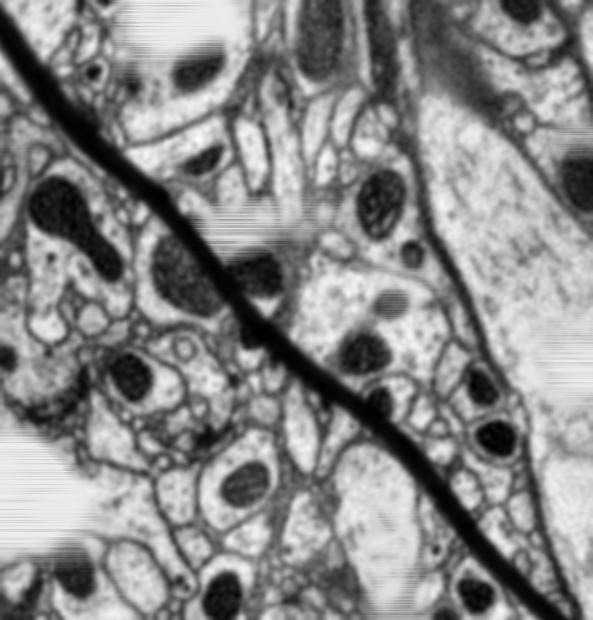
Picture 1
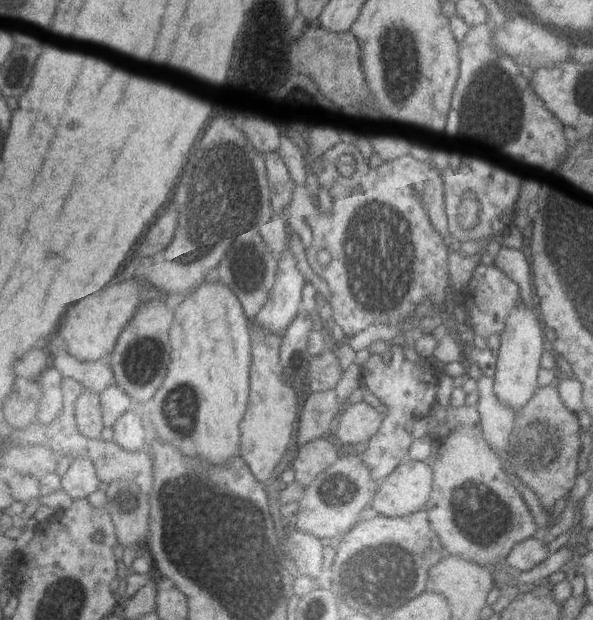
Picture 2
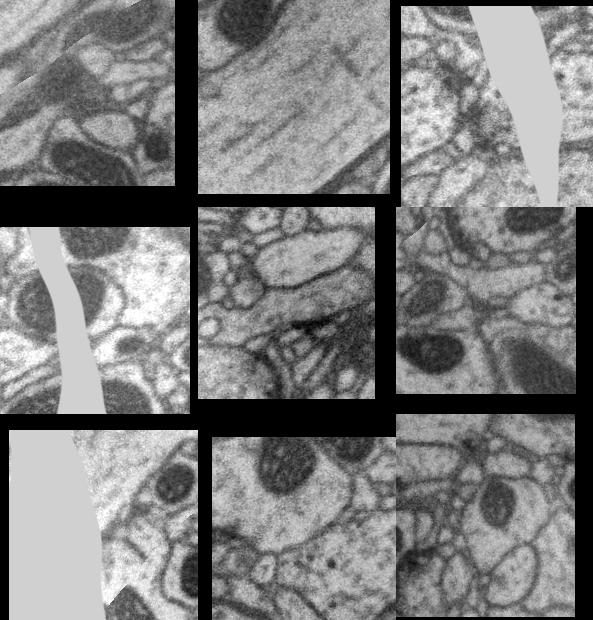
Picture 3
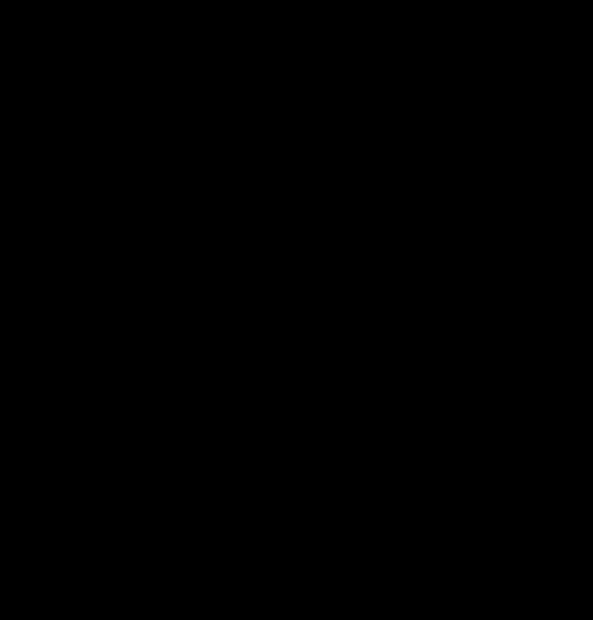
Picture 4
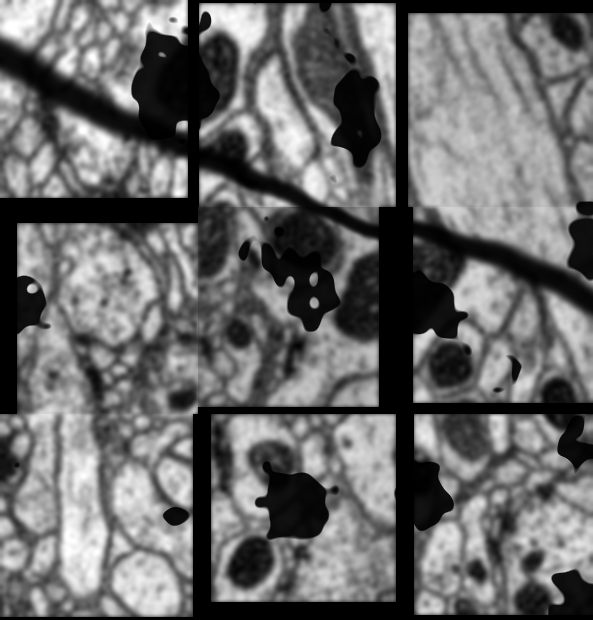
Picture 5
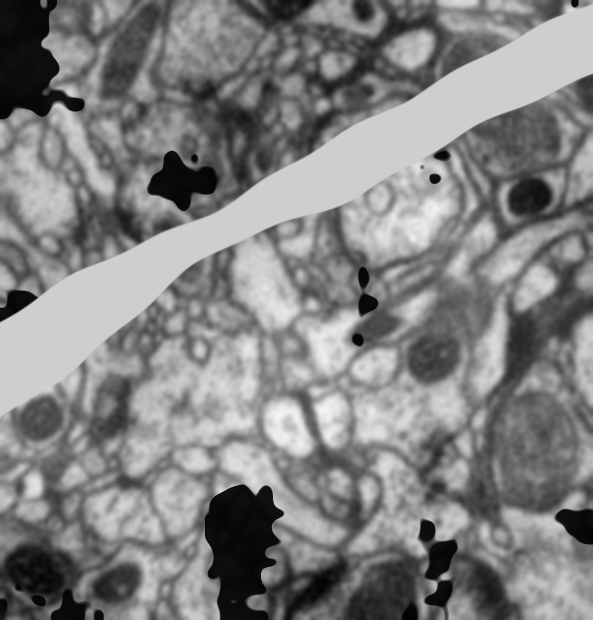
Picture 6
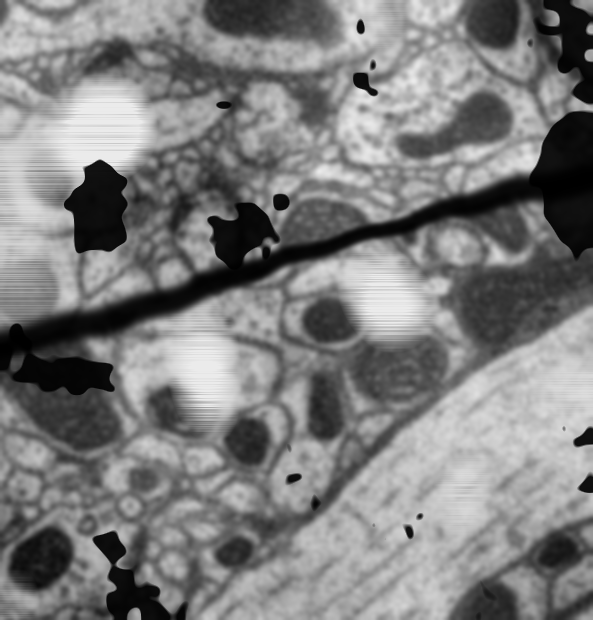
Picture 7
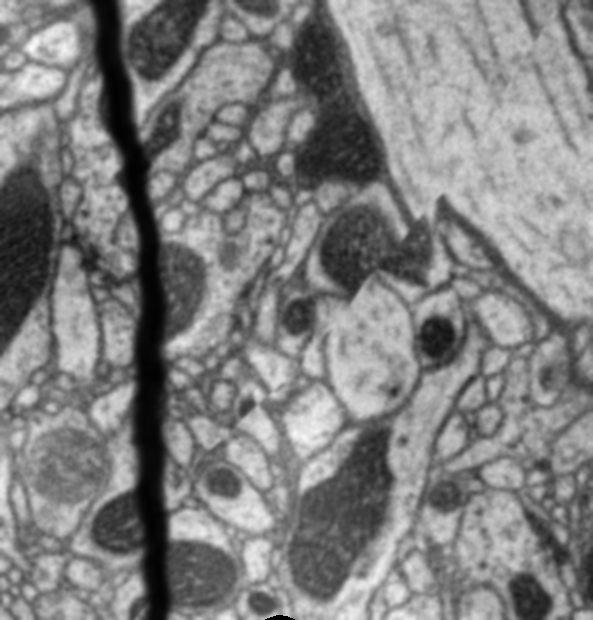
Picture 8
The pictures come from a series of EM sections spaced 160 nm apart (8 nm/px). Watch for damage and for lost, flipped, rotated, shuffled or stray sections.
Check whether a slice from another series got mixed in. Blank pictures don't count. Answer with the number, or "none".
6

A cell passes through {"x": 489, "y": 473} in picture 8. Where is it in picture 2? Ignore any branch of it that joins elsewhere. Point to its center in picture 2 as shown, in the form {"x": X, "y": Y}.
{"x": 79, "y": 483}

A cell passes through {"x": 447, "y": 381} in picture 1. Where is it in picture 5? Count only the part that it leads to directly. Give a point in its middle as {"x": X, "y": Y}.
{"x": 500, "y": 355}

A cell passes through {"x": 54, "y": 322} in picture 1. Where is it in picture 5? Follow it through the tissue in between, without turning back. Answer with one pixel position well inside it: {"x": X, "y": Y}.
{"x": 106, "y": 295}

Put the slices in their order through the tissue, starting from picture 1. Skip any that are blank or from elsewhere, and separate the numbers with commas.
1, 5, 3, 7, 2, 8

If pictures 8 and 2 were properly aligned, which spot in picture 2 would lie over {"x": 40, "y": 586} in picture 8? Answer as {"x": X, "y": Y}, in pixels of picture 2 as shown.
{"x": 561, "y": 567}

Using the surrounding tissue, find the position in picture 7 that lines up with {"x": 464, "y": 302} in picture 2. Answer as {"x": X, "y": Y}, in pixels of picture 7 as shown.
{"x": 270, "y": 154}

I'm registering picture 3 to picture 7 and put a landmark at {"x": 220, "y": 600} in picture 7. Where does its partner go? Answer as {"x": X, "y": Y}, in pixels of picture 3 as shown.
{"x": 170, "y": 434}

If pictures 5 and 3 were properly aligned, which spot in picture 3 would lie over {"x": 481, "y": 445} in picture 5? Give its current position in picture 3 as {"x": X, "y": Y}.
{"x": 423, "y": 295}

